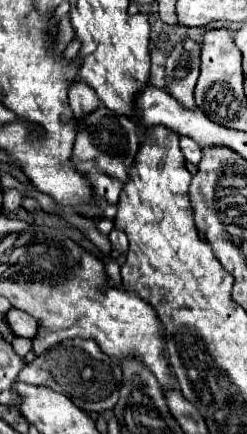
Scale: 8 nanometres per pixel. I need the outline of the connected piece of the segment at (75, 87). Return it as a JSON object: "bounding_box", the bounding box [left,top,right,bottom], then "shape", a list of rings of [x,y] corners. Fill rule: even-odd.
{"bounding_box":[68,81,100,115],"shape":[[[70,81],[68,83],[68,99],[74,115],[86,115],[86,111],[94,111],[94,107],[100,105],[98,95],[92,87],[88,87],[84,81]]]}

